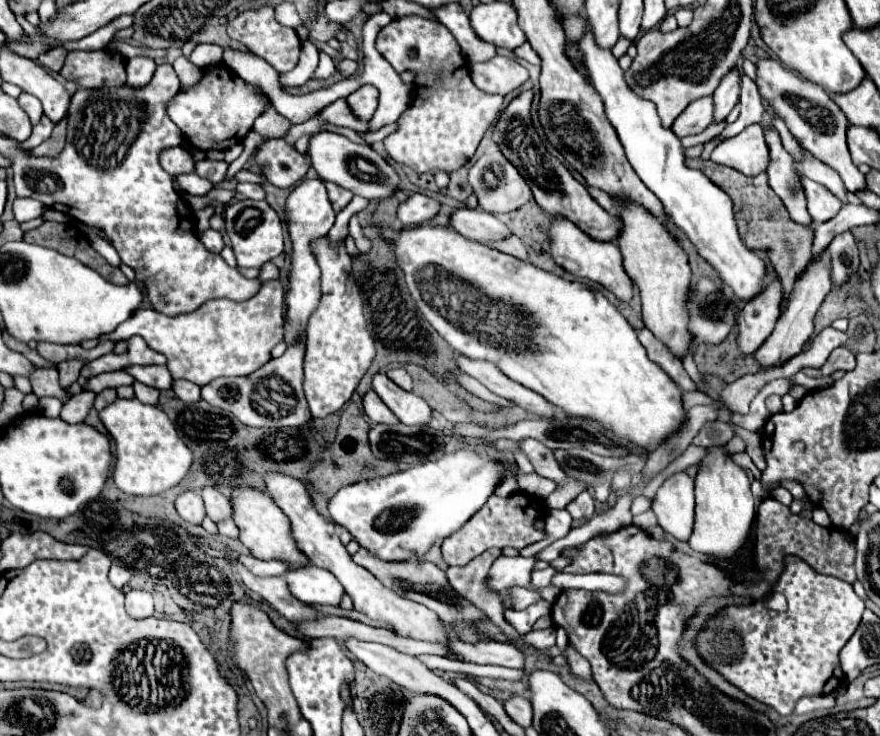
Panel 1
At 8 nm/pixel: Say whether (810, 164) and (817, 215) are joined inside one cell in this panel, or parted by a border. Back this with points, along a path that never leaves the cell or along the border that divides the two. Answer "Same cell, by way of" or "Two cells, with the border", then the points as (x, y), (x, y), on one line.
Two cells, with the border (799, 172), (804, 177), (826, 186), (844, 203)

